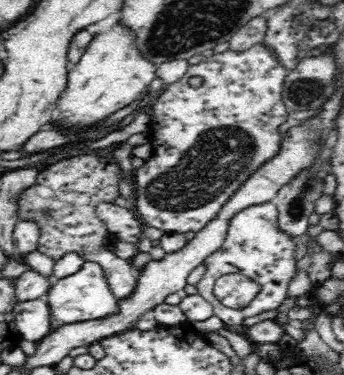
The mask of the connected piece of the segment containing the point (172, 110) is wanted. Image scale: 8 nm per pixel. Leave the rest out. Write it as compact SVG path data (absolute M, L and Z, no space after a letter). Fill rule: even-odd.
M258 43L252 48L246 50L228 50L222 54L214 54L214 56L206 57L200 64L190 65L185 75L174 82L174 84L166 85L162 94L150 106L150 116L152 118L152 126L150 126L150 143L154 149L154 154L145 165L134 172L132 185L134 186L133 207L134 212L142 221L144 226L154 226L160 228L164 232L185 233L188 230L200 231L204 225L217 215L218 210L230 198L230 195L260 166L266 164L266 160L270 160L272 156L278 154L282 135L279 126L288 117L288 110L282 99L282 90L288 67L284 67L279 57L275 55L275 51L271 50L266 43ZM191 78L200 78L202 84L200 86L192 86Z

